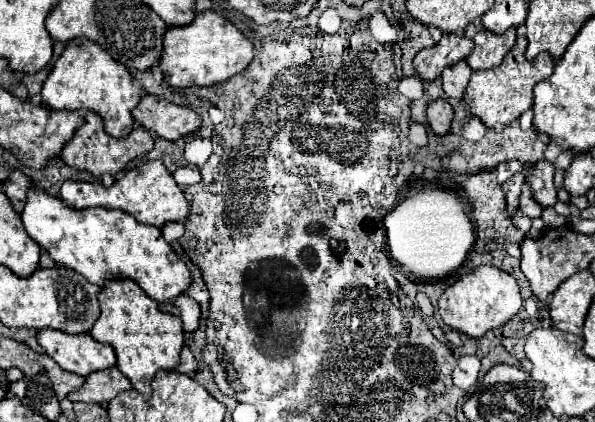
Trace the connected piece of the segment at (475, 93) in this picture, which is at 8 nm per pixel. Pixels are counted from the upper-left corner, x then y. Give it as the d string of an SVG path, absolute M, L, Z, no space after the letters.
M518 36L516 44L512 46L512 50L508 50L508 56L504 56L502 64L488 70L474 70L470 76L464 102L470 114L480 118L488 128L494 128L494 124L510 124L512 120L520 118L520 114L532 106L534 84L552 74L554 68L552 56L542 52L534 60L526 60L524 50L526 50L526 38Z

